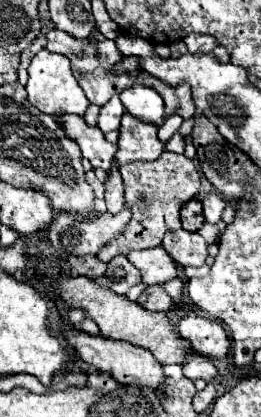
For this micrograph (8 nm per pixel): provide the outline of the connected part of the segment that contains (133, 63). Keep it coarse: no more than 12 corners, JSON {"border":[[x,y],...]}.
{"border":[[124,57],[114,65],[114,73],[140,71],[136,57]]}

